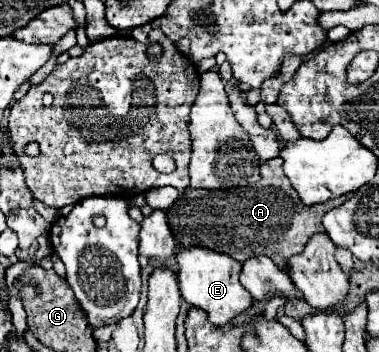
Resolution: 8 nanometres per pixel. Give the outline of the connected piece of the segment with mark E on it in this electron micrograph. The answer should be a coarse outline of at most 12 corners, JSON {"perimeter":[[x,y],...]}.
{"perimeter":[[201,246],[177,252],[181,298],[225,326],[251,306],[241,264]]}

